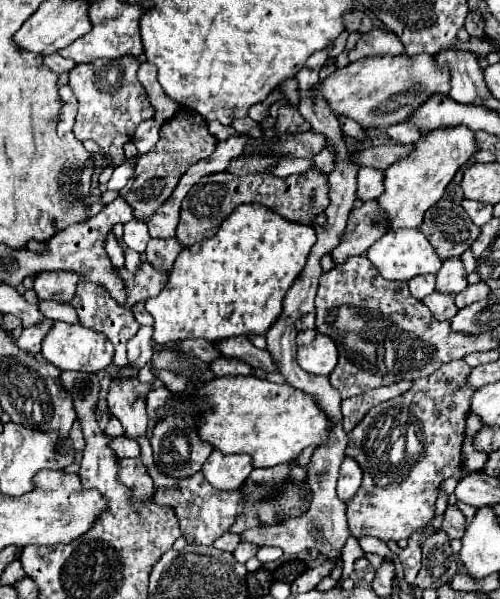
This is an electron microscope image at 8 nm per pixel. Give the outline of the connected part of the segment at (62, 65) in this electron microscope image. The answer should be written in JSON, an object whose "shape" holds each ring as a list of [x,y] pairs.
{"shape":[[[54,52],[54,54],[46,56],[46,66],[48,66],[54,74],[62,74],[62,72],[72,70],[76,64],[74,64],[72,60],[68,60],[68,58],[62,58],[58,52]]]}

